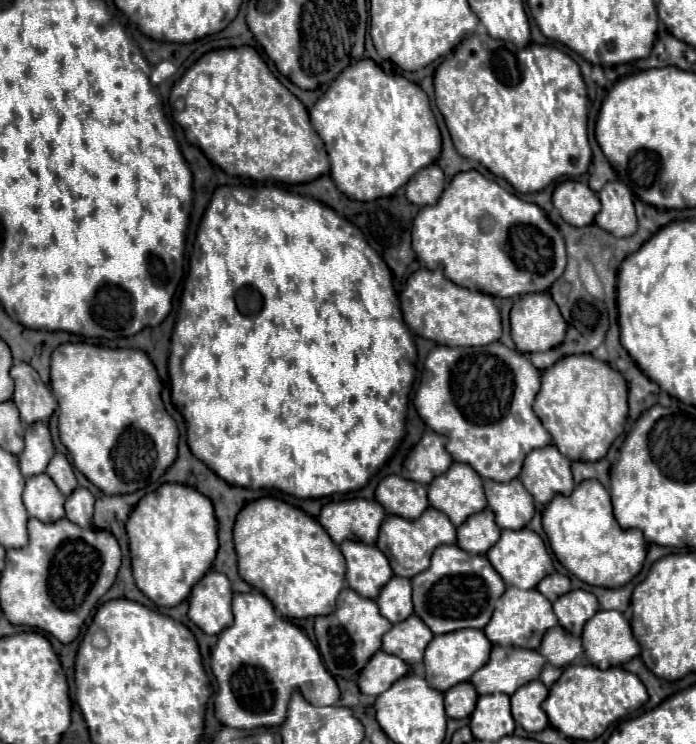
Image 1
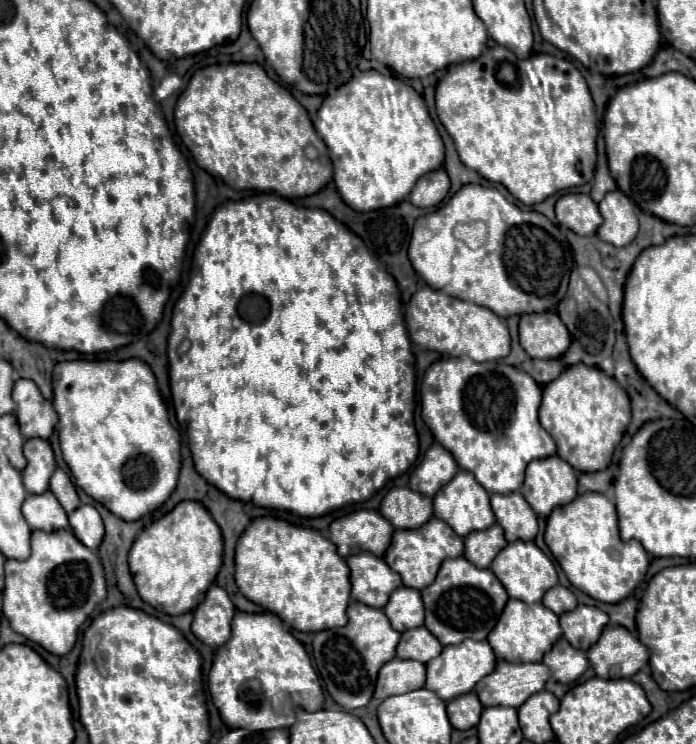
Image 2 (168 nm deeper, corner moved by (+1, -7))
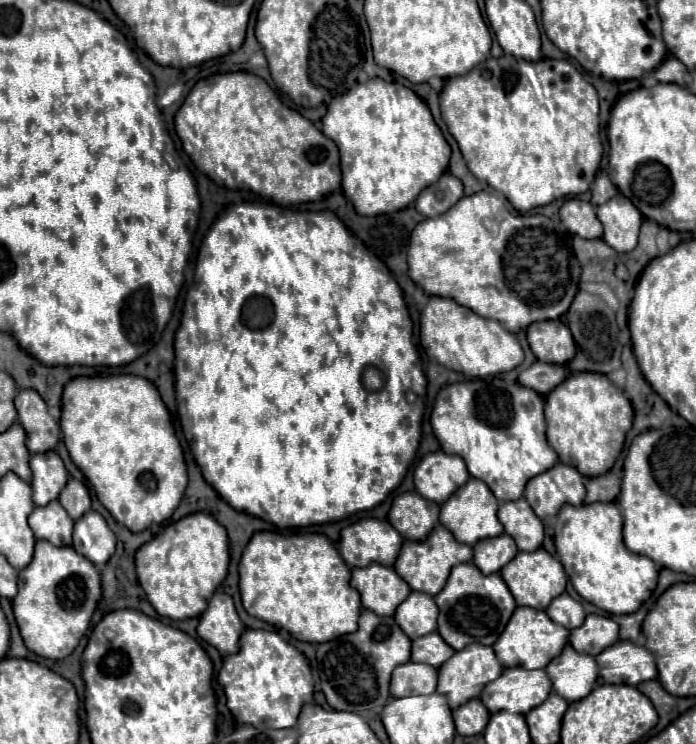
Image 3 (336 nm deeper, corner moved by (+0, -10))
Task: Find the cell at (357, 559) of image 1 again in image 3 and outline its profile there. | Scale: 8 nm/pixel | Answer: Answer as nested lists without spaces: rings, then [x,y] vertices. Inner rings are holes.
[[[369,564],[351,570],[351,586],[359,590],[361,604],[379,616],[393,616],[395,608],[409,596],[411,588],[389,566]]]

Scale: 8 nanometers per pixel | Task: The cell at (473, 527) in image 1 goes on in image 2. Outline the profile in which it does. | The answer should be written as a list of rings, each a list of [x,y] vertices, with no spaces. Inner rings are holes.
[[[492,525],[484,531],[474,531],[464,539],[466,551],[464,557],[472,563],[476,563],[476,567],[490,567],[492,559],[508,545],[506,537],[504,537],[504,529],[500,525]]]

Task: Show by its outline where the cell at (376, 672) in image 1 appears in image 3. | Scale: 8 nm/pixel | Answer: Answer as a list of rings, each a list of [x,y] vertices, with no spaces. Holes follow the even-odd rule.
[[[407,662],[393,670],[391,696],[401,698],[409,694],[433,694],[437,686],[437,670],[429,664]]]

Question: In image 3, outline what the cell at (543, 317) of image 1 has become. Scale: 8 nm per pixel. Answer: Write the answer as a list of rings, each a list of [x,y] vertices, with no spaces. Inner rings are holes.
[[[561,320],[533,322],[527,328],[527,342],[541,362],[567,364],[575,354],[575,342]]]

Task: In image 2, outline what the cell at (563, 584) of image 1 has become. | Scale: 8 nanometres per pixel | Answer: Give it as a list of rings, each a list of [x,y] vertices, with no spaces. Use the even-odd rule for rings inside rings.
[[[562,585],[552,587],[552,589],[544,595],[542,603],[544,603],[550,611],[554,611],[556,615],[562,615],[564,611],[572,611],[572,609],[578,607],[576,597],[572,595],[572,591],[566,589],[566,587],[562,587]]]

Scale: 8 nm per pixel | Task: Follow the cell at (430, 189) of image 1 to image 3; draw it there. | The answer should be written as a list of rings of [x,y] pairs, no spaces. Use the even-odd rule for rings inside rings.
[[[445,172],[435,184],[427,186],[415,200],[417,212],[421,212],[427,218],[435,218],[437,214],[443,214],[463,196],[463,184],[459,178]]]

